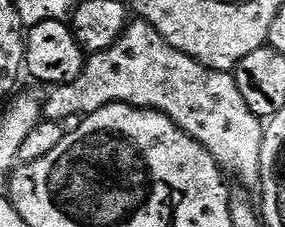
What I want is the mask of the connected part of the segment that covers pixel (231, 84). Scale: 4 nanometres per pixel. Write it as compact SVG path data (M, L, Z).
M131 19L117 42L108 46L108 50L100 50L87 59L76 82L59 84L47 92L50 93L44 96L45 119L59 122L69 115L90 116L109 104L131 104L134 108L152 108L155 112L163 112L177 128L200 142L212 154L219 168L225 170L231 177L234 175L239 185L254 190L262 183L260 150L266 133L264 120L249 109L235 77L228 72L212 70L188 54L176 50L147 20Z

